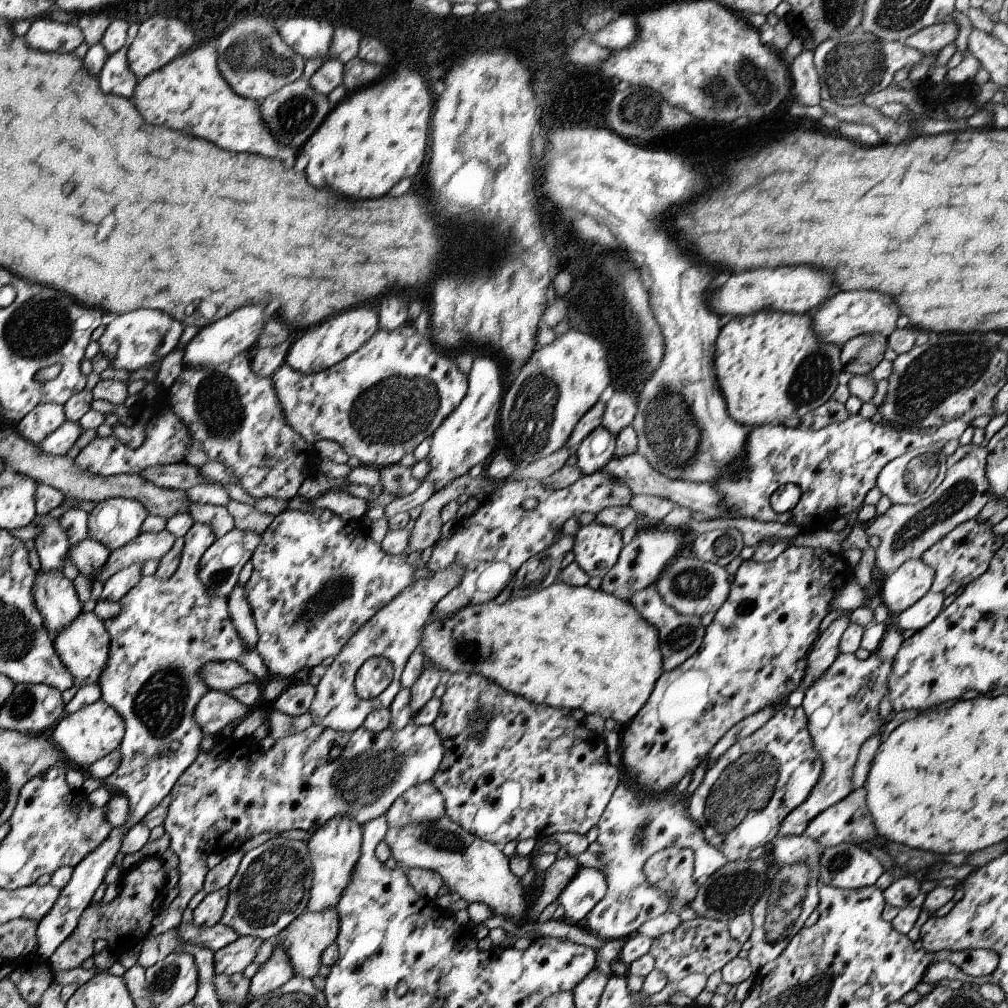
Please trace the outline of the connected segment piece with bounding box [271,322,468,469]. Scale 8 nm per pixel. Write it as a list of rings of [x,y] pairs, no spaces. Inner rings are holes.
[[[406,322],[392,332],[379,328],[358,352],[326,370],[304,374],[284,363],[271,379],[275,382],[284,418],[292,430],[312,445],[319,440],[338,442],[349,458],[358,458],[362,465],[382,469],[399,463],[406,454],[412,454],[416,446],[431,437],[464,400],[468,392],[468,375],[458,367],[456,354],[453,350],[440,349],[432,342],[430,333],[420,336],[414,324]]]

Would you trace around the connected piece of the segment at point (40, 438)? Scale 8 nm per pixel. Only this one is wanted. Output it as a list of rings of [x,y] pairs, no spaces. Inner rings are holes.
[[[48,403],[28,413],[15,429],[26,440],[39,445],[66,421],[64,405]]]

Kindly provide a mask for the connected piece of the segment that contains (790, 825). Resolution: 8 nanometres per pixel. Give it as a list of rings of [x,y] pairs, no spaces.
[[[878,651],[871,653],[865,660],[858,659],[855,654],[839,652],[834,664],[805,690],[801,705],[808,718],[814,750],[822,760],[822,774],[808,800],[784,818],[778,838],[792,834],[800,836],[817,814],[834,806],[854,790],[852,777],[860,748],[872,734],[881,733],[884,728],[878,710],[882,698],[889,692],[888,679],[892,674],[892,664],[894,658],[884,660]]]

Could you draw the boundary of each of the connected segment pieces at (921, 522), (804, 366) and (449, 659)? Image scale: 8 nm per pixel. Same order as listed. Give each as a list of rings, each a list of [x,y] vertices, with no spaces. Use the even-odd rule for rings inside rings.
[[[973,443],[959,446],[947,457],[944,480],[928,498],[911,505],[891,505],[885,514],[875,516],[865,530],[868,537],[880,538],[880,546],[875,550],[875,566],[886,576],[890,575],[904,562],[920,559],[928,548],[959,524],[975,519],[990,500],[990,484],[985,474],[987,456],[988,450],[984,446]]]
[[[761,310],[752,316],[732,318],[720,330],[716,338],[714,370],[720,392],[726,400],[728,414],[742,426],[784,425],[790,418],[801,419],[830,400],[839,374],[842,372],[840,348],[836,344],[824,344],[816,338],[809,313],[784,314],[776,310]]]
[[[554,582],[552,586],[544,588],[544,590],[537,590],[537,592],[538,594],[533,592],[526,598],[510,598],[503,604],[494,604],[494,601],[490,601],[478,606],[466,606],[466,608],[462,608],[462,610],[454,612],[452,616],[446,616],[446,618],[436,618],[434,620],[432,615],[430,615],[426,626],[422,628],[422,636],[420,637],[418,648],[425,656],[427,663],[442,668],[448,674],[460,673],[464,672],[464,670],[476,672],[476,674],[496,682],[504,690],[508,690],[508,692],[517,694],[536,704],[546,704],[546,706],[553,706],[554,708],[569,708],[571,711],[578,708],[584,710],[586,715],[602,716],[604,720],[612,718],[617,724],[622,726],[629,724],[644,706],[644,703],[652,694],[658,678],[664,672],[664,660],[662,660],[662,652],[660,652],[660,638],[658,638],[656,626],[648,624],[629,601],[620,600],[612,596],[612,594],[606,594],[602,589],[590,588],[588,585],[574,588],[574,586],[568,586],[564,582]]]

